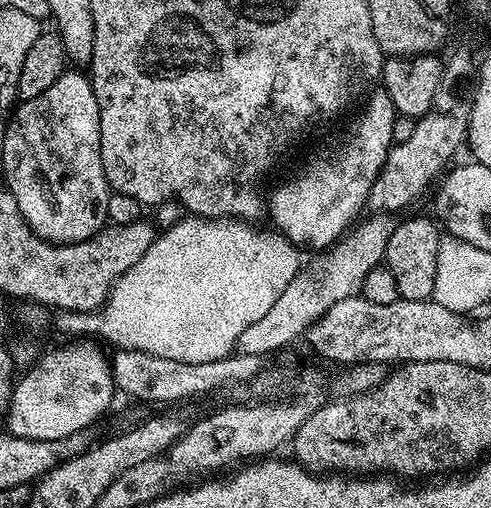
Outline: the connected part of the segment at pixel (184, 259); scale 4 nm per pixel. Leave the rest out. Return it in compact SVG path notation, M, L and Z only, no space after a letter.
M187 215L176 226L161 232L152 242L150 251L146 251L146 255L142 255L142 259L138 259L138 263L134 263L134 267L130 267L130 271L123 273L113 285L108 300L104 302L102 312L99 314L99 317L101 316L101 335L112 344L112 347L146 351L150 355L158 355L162 359L178 359L178 363L210 363L229 356L235 350L238 335L242 335L242 331L246 331L246 327L258 323L258 319L262 319L262 315L266 315L266 311L270 311L270 307L274 307L278 295L282 295L282 291L286 291L286 287L290 287L290 279L294 279L302 268L301 250L293 245L287 237L274 231L267 233L264 229L256 228L260 227L230 217Z

